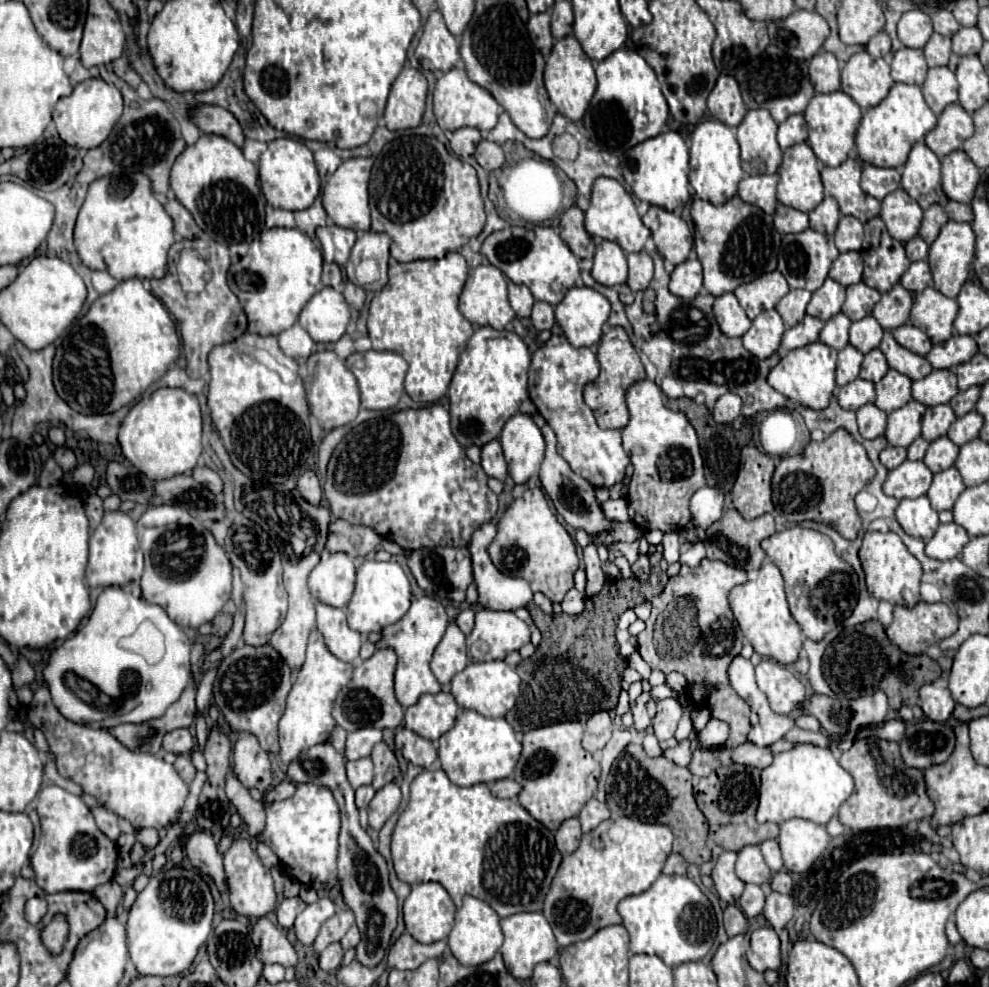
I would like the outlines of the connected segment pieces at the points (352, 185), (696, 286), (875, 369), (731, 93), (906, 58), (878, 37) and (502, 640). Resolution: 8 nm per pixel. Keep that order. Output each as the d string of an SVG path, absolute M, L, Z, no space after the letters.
M349 158L343 160L335 174L325 182L323 188L323 206L325 212L337 226L353 230L369 230L369 176L371 176L373 158Z
M689 258L681 264L677 264L675 270L671 272L669 290L681 298L693 298L701 290L701 282L703 282L701 262L697 258Z
M871 350L869 354L865 354L863 366L861 366L861 378L863 380L879 382L887 374L887 370L889 370L889 366L887 366L887 360L885 360L881 350Z
M719 76L717 86L709 94L707 106L709 106L709 112L713 114L713 118L717 118L729 126L737 126L747 114L745 104L741 100L739 84L733 76Z
M901 48L893 54L891 62L891 78L895 82L905 84L923 84L927 76L927 62L923 56L923 50L913 48Z
M879 32L875 34L869 44L865 46L867 52L871 56L881 56L881 58L891 58L891 38L887 36L887 32Z
M481 608L475 614L475 628L467 636L471 662L503 660L509 652L529 644L531 630L513 612Z

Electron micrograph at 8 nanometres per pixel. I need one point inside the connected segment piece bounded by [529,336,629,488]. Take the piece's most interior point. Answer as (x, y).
(559, 372)

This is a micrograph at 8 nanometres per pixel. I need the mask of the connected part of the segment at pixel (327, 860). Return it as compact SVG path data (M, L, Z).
M297 784L291 798L267 804L267 826L259 836L259 842L267 844L285 866L287 874L299 882L311 884L311 888L331 888L337 884L337 848L339 848L341 814L327 786Z

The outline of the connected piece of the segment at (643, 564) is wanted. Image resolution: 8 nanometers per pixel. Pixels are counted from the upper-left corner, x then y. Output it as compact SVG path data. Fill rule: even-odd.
M639 556L639 560L633 564L633 572L635 572L635 578L645 582L649 578L649 558L647 556Z

